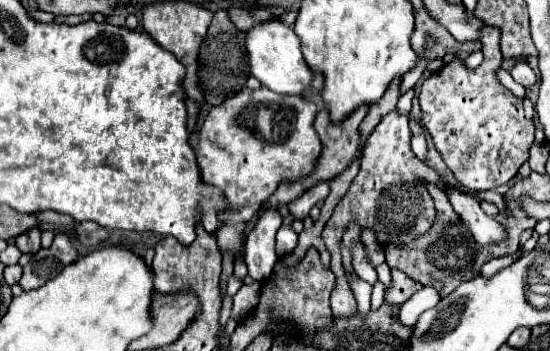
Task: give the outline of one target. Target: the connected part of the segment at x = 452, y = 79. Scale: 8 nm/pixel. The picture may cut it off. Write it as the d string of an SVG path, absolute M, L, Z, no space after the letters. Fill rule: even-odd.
M486 26L480 42L484 62L476 70L468 70L462 60L452 60L428 76L418 94L424 128L436 150L442 154L458 184L472 192L510 182L528 160L528 150L534 142L534 122L524 118L522 100L496 80L496 70L502 62L498 28Z

